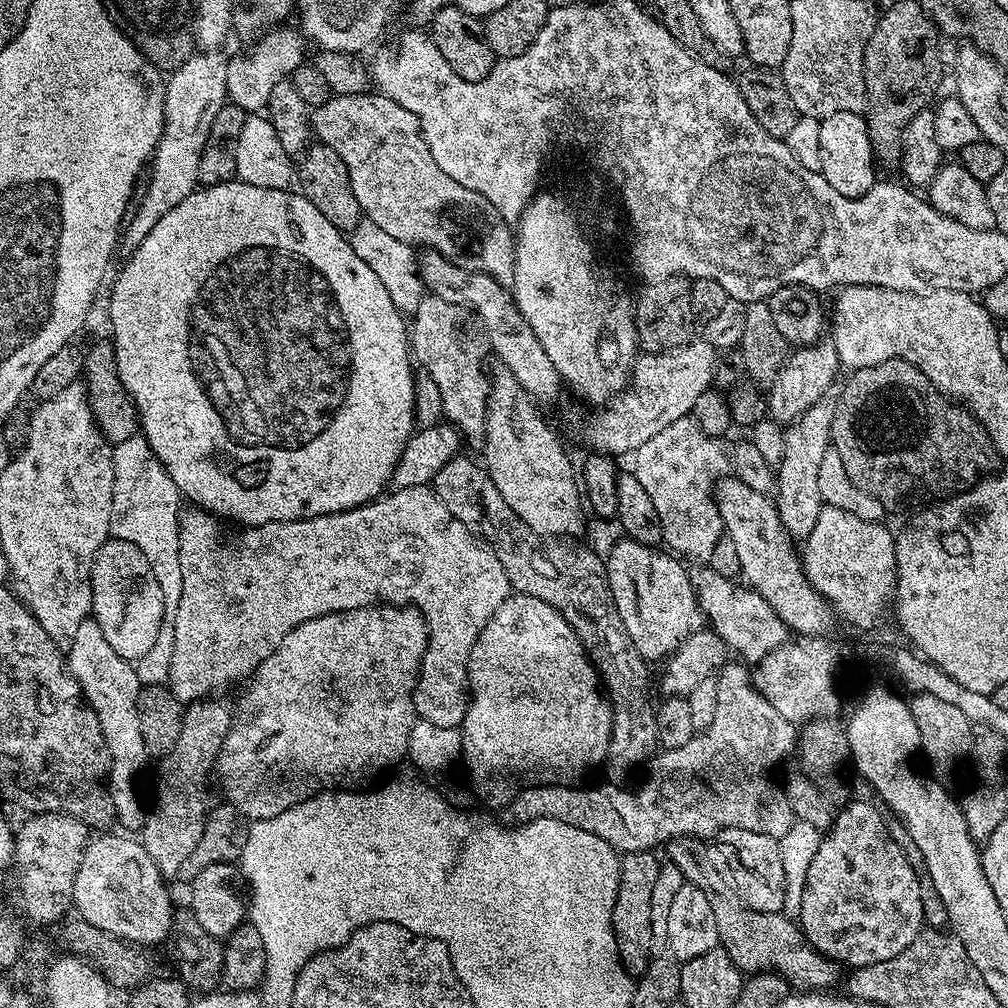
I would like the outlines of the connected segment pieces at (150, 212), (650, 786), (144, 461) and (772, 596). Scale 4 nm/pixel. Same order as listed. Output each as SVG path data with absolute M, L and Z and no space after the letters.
M220 50L197 51L167 77L164 85L164 129L150 161L152 176L147 177L146 194L138 210L131 213L122 232L125 249L138 247L146 234L158 226L158 218L162 218L166 210L178 206L178 202L182 202L198 187L198 162L204 153L206 138L210 138L210 126L214 126L214 117L228 100L228 60L222 53Z
M732 660L725 663L724 667L717 673L717 705L714 706L714 717L710 726L706 728L701 734L695 734L688 742L679 747L670 750L662 750L655 753L649 761L647 761L646 769L650 778L646 779L642 784L638 785L636 789L628 788L624 790L623 786L614 782L606 782L598 784L590 788L578 788L576 786L566 786L564 782L540 782L537 784L527 785L526 789L519 789L510 804L514 820L523 822L525 820L536 820L538 817L554 818L555 820L566 822L567 825L573 825L580 830L585 830L586 833L594 834L595 837L602 838L611 848L615 849L617 853L634 853L642 851L651 851L655 847L665 845L669 840L674 840L682 836L695 836L697 839L707 839L713 837L722 829L741 828L742 830L754 830L754 834L770 834L777 838L784 836L791 830L794 817L791 812L790 805L786 800L786 794L782 787L781 781L776 780L776 776L772 771L776 766L798 746L798 728L797 725L785 718L778 710L774 708L773 704L768 701L761 692L752 685L752 674L743 663Z
M137 434L126 438L120 444L115 445L112 455L114 462L114 498L112 499L112 531L111 535L117 540L125 540L134 546L138 546L138 550L142 550L142 554L146 554L146 562L150 562L150 570L154 570L154 578L158 578L158 586L162 589L162 598L164 599L164 621L158 630L158 638L154 638L154 646L150 646L150 650L146 650L146 654L142 654L140 659L135 661L134 667L141 685L144 686L164 686L168 683L168 671L170 670L170 662L174 658L174 646L176 639L174 638L174 614L178 610L178 598L182 598L182 566L178 562L178 530L180 529L180 517L182 515L182 507L180 508L181 495L178 493L176 483L168 476L168 471L160 465L160 459L154 454L154 450L144 439L143 435Z
M730 476L715 491L714 499L719 507L725 533L736 547L740 571L748 575L747 583L778 614L793 632L816 632L820 628L820 604L822 598L808 585L804 577L801 557L792 549L793 541L784 529L775 503L766 494L746 486L735 476Z

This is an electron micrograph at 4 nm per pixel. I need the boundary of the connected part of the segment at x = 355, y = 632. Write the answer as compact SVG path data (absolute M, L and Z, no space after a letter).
M373 606L371 608L359 608L358 610L348 610L346 612L335 612L334 614L326 614L322 618L314 618L310 622L302 622L302 626L298 626L294 630L290 630L290 634L286 634L286 638L282 638L282 646L278 646L278 650L274 650L274 654L270 654L270 658L263 660L256 671L250 677L248 689L244 692L244 697L240 700L240 705L235 705L232 714L232 725L228 728L226 738L222 742L222 746L216 754L216 762L214 765L214 776L220 779L220 788L224 791L223 799L231 804L233 808L239 810L249 821L265 820L266 818L274 818L274 814L282 814L282 810L293 808L302 800L307 800L309 796L315 796L317 792L325 790L344 790L349 786L360 786L363 780L368 780L371 776L379 774L383 768L388 768L391 764L396 764L401 759L405 759L408 750L408 735L414 723L414 709L412 707L412 689L416 687L416 678L420 671L420 663L424 660L424 652L428 648L428 625L424 623L424 617L416 611L412 606Z

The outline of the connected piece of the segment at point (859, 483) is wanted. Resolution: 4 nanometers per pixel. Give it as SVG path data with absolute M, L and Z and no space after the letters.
M887 360L874 366L855 369L849 376L852 377L845 382L844 389L841 390L840 396L838 395L836 400L836 413L832 423L830 442L834 450L842 454L842 464L846 466L846 474L850 474L852 485L855 488L860 488L866 495L873 496L884 509L908 508L911 504L924 506L929 502L939 502L948 499L950 496L959 496L962 492L969 492L975 484L979 484L985 476L989 475L991 468L988 467L992 464L994 449L991 440L988 439L988 432L976 421L976 417L967 408L949 400L944 393L939 392L930 382L930 378L926 378L926 374L922 374L920 368L915 368L914 365L905 360Z

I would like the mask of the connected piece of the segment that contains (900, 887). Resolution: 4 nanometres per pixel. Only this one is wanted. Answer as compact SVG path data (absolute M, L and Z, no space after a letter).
M849 799L843 808L835 813L832 826L821 839L814 860L806 872L804 896L798 901L800 920L798 927L805 940L828 959L849 969L865 968L878 962L886 962L914 938L918 938L925 927L921 899L918 892L918 878L905 854L899 849L900 840L888 828L881 812L866 800Z

